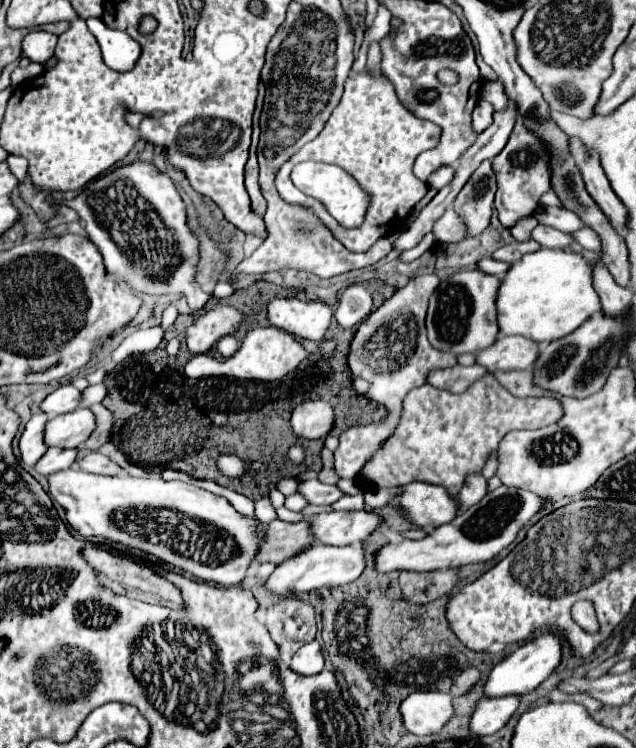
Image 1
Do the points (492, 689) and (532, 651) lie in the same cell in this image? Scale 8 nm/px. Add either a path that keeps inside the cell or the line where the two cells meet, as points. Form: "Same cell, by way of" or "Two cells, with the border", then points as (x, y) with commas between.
Same cell, by way of (528, 662)

